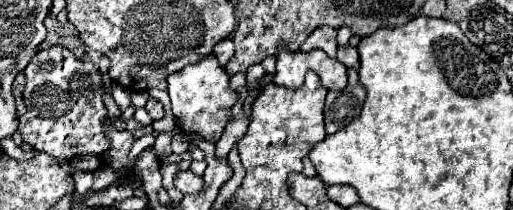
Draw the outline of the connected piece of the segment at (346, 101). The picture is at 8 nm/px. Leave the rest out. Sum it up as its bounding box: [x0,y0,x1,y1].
[325,69,365,133]

